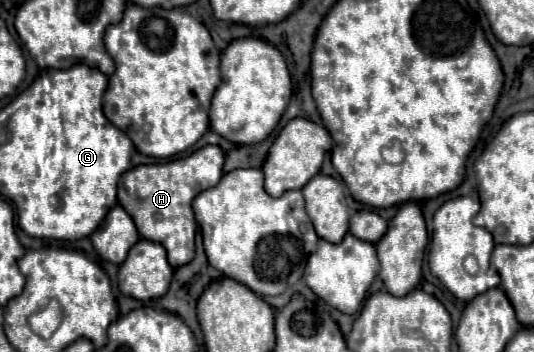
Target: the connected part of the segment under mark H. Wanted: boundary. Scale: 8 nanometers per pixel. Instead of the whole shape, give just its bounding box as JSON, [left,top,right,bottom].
[117,145,225,267]

